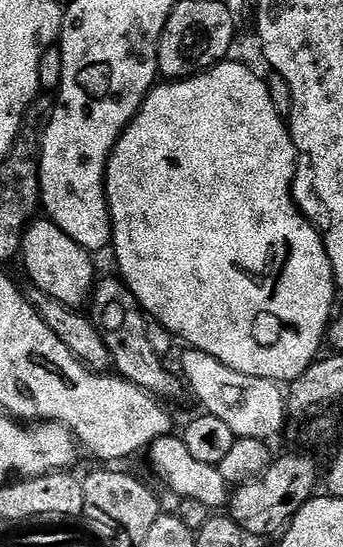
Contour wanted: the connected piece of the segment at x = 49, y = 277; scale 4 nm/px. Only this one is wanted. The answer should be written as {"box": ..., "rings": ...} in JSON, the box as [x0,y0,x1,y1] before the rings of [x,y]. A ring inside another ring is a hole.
{"box":[23,219,98,307],"rings":[[[37,219],[24,232],[23,261],[29,279],[36,284],[39,292],[53,297],[65,307],[84,307],[89,304],[98,284],[93,254],[74,243],[74,239],[70,239],[70,235],[66,235],[66,231],[59,229],[50,219]]]}

